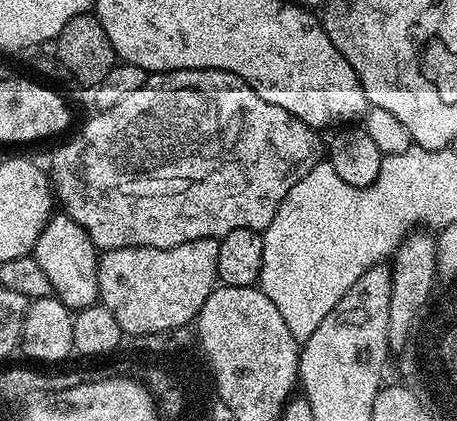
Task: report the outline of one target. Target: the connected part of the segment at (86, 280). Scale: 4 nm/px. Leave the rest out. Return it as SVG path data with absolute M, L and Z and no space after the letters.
M63 212L53 213L52 217L48 219L46 228L42 228L42 232L38 236L34 257L38 260L38 265L42 267L42 272L46 272L46 280L50 280L52 294L62 304L66 304L69 310L75 312L85 310L87 306L97 305L100 296L98 247L93 244L87 232L72 217Z

